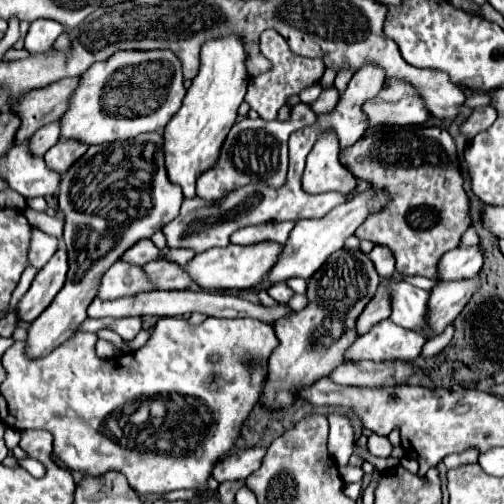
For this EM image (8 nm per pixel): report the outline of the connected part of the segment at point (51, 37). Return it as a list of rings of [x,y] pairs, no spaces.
[[[37,20],[31,22],[31,28],[25,36],[25,48],[29,52],[49,52],[53,50],[53,42],[63,32],[63,26],[53,20]]]

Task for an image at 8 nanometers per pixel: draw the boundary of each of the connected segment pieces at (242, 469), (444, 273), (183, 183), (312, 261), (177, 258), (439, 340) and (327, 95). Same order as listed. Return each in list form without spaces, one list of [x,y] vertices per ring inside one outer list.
[[[251,448],[251,450],[241,450],[235,452],[227,458],[223,458],[215,470],[213,478],[223,484],[227,480],[245,480],[251,472],[255,472],[261,466],[261,460],[265,456],[265,448]]]
[[[479,246],[473,248],[455,248],[449,250],[441,262],[437,264],[437,280],[451,282],[451,280],[467,280],[479,274],[483,266],[483,254]]]
[[[237,36],[209,40],[201,48],[201,70],[193,80],[183,106],[169,120],[163,130],[163,150],[165,150],[165,168],[173,184],[183,188],[185,198],[195,198],[197,178],[213,168],[219,158],[221,146],[235,124],[237,108],[245,98],[249,74],[245,68],[245,48]]]
[[[367,188],[365,192],[353,194],[345,204],[335,206],[325,218],[317,220],[297,220],[295,228],[291,230],[291,236],[277,260],[277,264],[269,270],[269,282],[285,282],[289,278],[311,278],[325,262],[327,258],[343,248],[343,242],[357,230],[357,226],[369,216],[369,212],[379,210],[389,202],[389,196],[385,192],[375,192],[373,188]]]
[[[179,248],[167,251],[164,259],[177,263],[184,267],[191,258],[195,256],[195,252],[191,249]]]
[[[450,324],[439,336],[431,338],[431,340],[423,346],[423,354],[421,354],[421,356],[425,356],[425,358],[427,358],[427,356],[435,356],[439,350],[443,350],[443,348],[449,344],[453,334],[454,327],[453,324]]]
[[[329,88],[325,92],[321,92],[321,96],[317,98],[315,104],[311,104],[311,108],[317,112],[317,114],[329,114],[339,102],[339,94],[335,88]]]

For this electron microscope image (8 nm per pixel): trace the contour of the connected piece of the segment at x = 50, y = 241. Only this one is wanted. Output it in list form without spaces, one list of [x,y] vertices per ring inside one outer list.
[[[33,228],[31,248],[29,248],[29,264],[35,268],[43,268],[49,262],[49,258],[55,254],[57,246],[59,246],[59,240],[55,236],[49,236],[43,230]]]

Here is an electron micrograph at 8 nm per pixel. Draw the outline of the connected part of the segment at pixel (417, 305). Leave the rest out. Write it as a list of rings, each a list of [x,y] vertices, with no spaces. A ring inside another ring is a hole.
[[[401,280],[389,286],[389,296],[391,296],[391,316],[389,318],[401,328],[421,332],[425,324],[425,314],[427,314],[429,292],[415,288],[407,284],[405,280]]]

